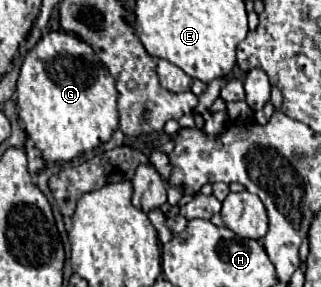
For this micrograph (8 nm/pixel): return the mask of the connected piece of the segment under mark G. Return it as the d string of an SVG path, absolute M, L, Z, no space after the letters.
M64 30L48 32L28 50L16 82L16 96L24 130L48 162L68 162L108 142L118 128L114 78L96 58L92 46Z

